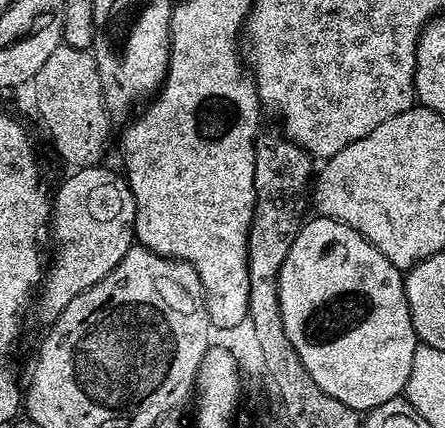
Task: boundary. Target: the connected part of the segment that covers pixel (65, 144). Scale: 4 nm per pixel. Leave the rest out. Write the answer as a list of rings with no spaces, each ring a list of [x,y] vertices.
[[[60,45],[54,53],[38,68],[34,79],[36,86],[36,110],[52,137],[52,146],[56,154],[68,165],[68,168],[81,170],[87,166],[99,166],[105,161],[104,153],[108,150],[108,122],[110,115],[104,103],[102,80],[98,76],[98,64],[92,50],[79,50]]]

